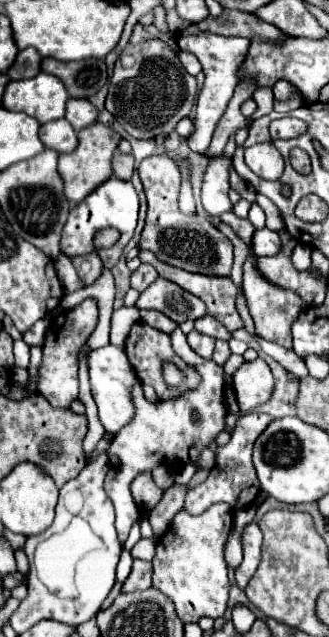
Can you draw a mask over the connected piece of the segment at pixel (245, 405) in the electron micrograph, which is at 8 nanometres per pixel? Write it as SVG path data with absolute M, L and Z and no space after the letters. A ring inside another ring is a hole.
M264 359L244 363L232 377L240 411L250 411L272 397L274 377Z

